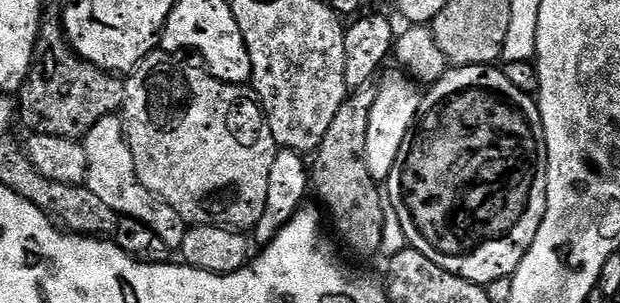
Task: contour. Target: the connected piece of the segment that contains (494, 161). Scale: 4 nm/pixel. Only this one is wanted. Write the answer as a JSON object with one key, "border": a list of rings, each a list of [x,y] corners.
{"border":[[[460,65],[457,67],[447,68],[447,71],[443,75],[443,77],[439,79],[439,81],[434,82],[433,85],[429,86],[429,88],[425,90],[424,96],[421,98],[420,104],[417,106],[416,109],[416,122],[417,121],[418,129],[412,130],[411,133],[407,135],[407,137],[403,136],[401,138],[400,144],[397,146],[396,149],[396,152],[398,152],[398,154],[395,155],[394,161],[392,157],[392,164],[389,166],[388,169],[388,174],[390,173],[390,178],[387,179],[386,185],[384,181],[384,193],[385,196],[388,198],[388,205],[389,208],[392,210],[393,216],[394,213],[396,216],[398,216],[398,225],[400,228],[402,228],[403,235],[406,236],[405,244],[409,246],[409,248],[420,251],[424,255],[428,255],[428,259],[432,259],[432,263],[436,263],[440,267],[444,267],[444,271],[454,273],[457,277],[463,277],[464,279],[468,279],[472,283],[476,283],[477,285],[481,285],[483,287],[487,287],[488,285],[492,284],[494,280],[504,279],[505,277],[513,277],[515,271],[520,267],[520,263],[524,259],[524,255],[528,251],[528,247],[532,247],[532,243],[536,239],[536,231],[540,231],[540,223],[542,222],[542,220],[544,219],[544,215],[546,214],[546,184],[548,183],[548,147],[546,146],[546,132],[544,131],[544,127],[542,126],[542,116],[540,115],[540,111],[538,110],[537,100],[535,100],[535,98],[531,96],[531,94],[529,97],[529,95],[526,94],[520,86],[513,85],[513,83],[510,82],[509,79],[506,78],[500,70],[498,70],[498,67],[491,67],[488,65]]]}

